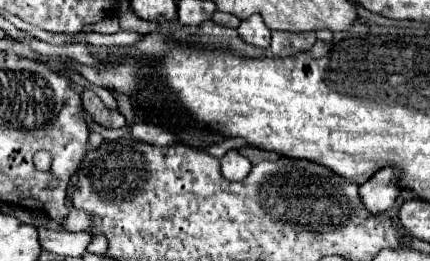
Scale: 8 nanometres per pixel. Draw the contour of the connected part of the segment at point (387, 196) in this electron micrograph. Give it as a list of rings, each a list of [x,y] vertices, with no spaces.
[[[385,167],[385,169],[377,171],[369,181],[365,181],[359,187],[361,203],[365,205],[365,209],[369,213],[375,213],[375,215],[391,209],[397,195],[399,195],[397,171],[391,169],[391,167]]]

